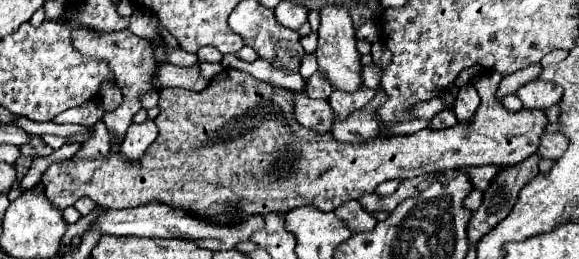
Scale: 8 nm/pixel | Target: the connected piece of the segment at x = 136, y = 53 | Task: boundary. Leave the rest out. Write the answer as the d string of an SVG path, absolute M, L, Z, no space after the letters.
M76 26L72 30L72 46L82 56L108 62L110 72L114 74L114 80L124 94L124 100L116 110L105 112L102 118L108 126L110 137L117 141L116 146L111 146L108 158L80 160L80 162L64 160L64 162L52 164L44 172L42 184L46 190L46 198L58 210L64 210L72 206L78 198L88 196L102 208L132 208L132 206L146 204L150 200L160 200L174 208L182 206L192 214L198 214L214 222L224 222L224 224L236 222L248 214L270 214L270 212L286 214L288 210L306 206L306 204L314 204L324 212L332 212L342 202L356 200L364 194L370 194L378 184L388 180L410 180L420 174L428 176L428 174L438 174L446 170L486 166L486 164L516 166L518 162L526 160L538 150L540 136L548 124L542 110L508 112L496 100L496 90L504 76L500 72L486 72L482 80L474 84L481 103L474 118L468 124L458 122L456 126L444 128L444 130L424 128L410 136L390 136L390 138L376 136L374 140L366 140L362 144L350 144L350 142L344 144L344 142L338 142L332 134L320 134L296 122L294 110L292 110L292 90L264 84L240 70L224 70L202 92L184 90L184 88L160 90L160 102L158 102L160 114L156 118L158 138L146 150L140 164L136 168L128 168L126 164L120 164L122 162L120 146L134 115L142 108L140 104L142 96L154 90L152 82L154 82L158 64L154 60L152 44L146 38L132 34L128 28L120 32L102 32L102 30L90 30L86 26Z

